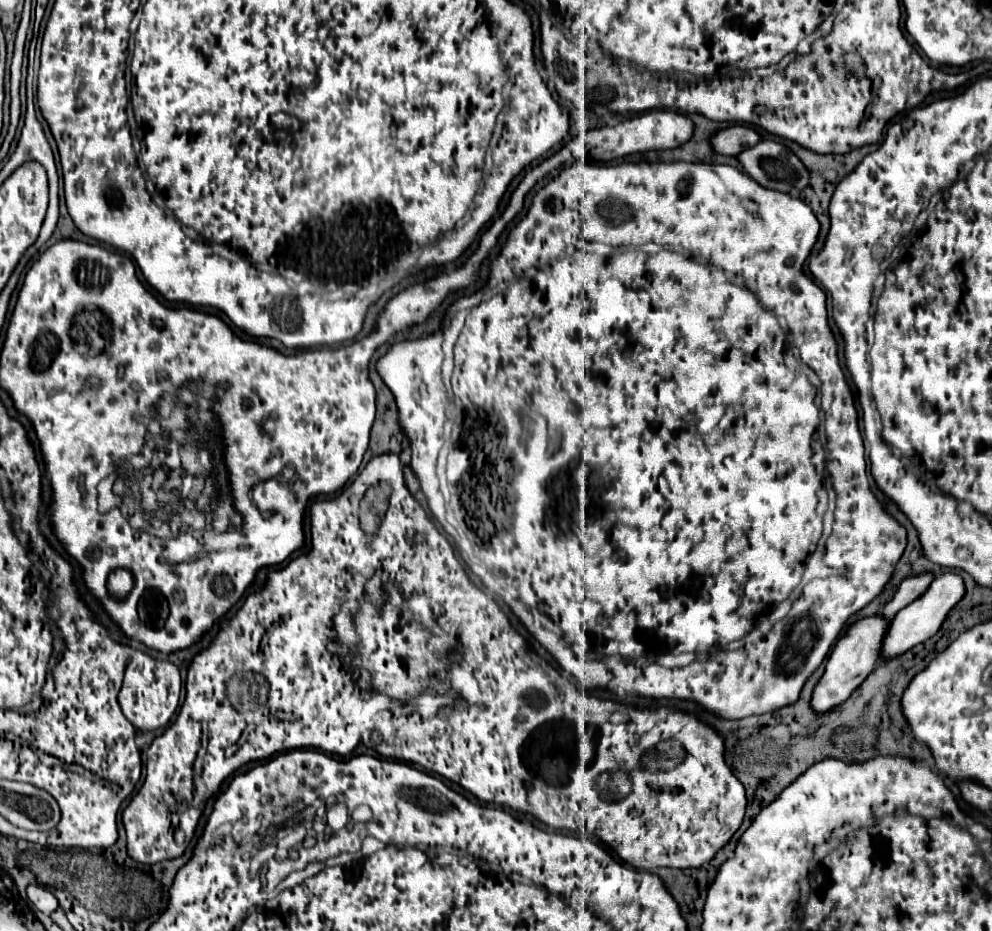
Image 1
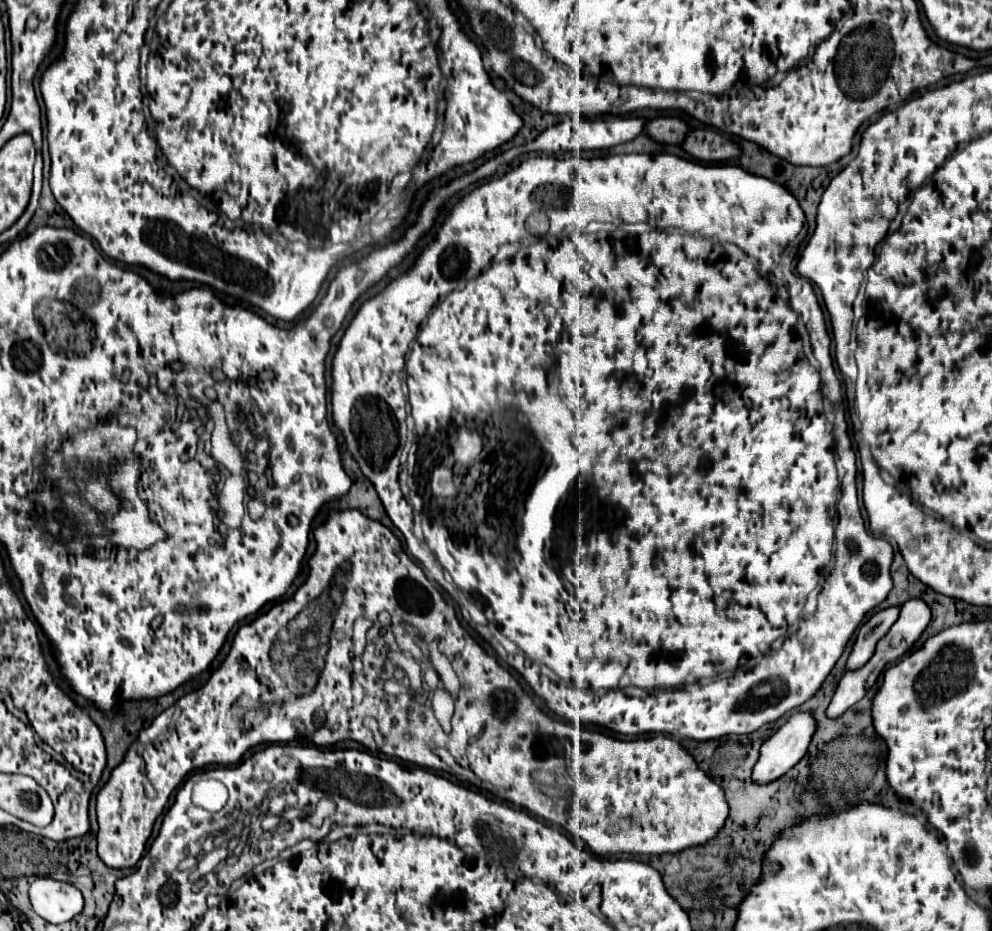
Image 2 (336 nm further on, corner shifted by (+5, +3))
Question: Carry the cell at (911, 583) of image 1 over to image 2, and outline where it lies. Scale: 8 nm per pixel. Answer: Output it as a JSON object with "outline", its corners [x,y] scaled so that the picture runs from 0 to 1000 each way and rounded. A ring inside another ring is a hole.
{"outline":[[[906,653],[888,655],[888,657],[880,660],[866,675],[862,692],[860,692],[860,698],[858,698],[856,707],[854,707],[852,720],[864,720],[864,718],[868,718],[880,705],[884,690],[896,679],[896,675],[900,672],[900,668],[904,666],[904,660],[906,660]]]}

